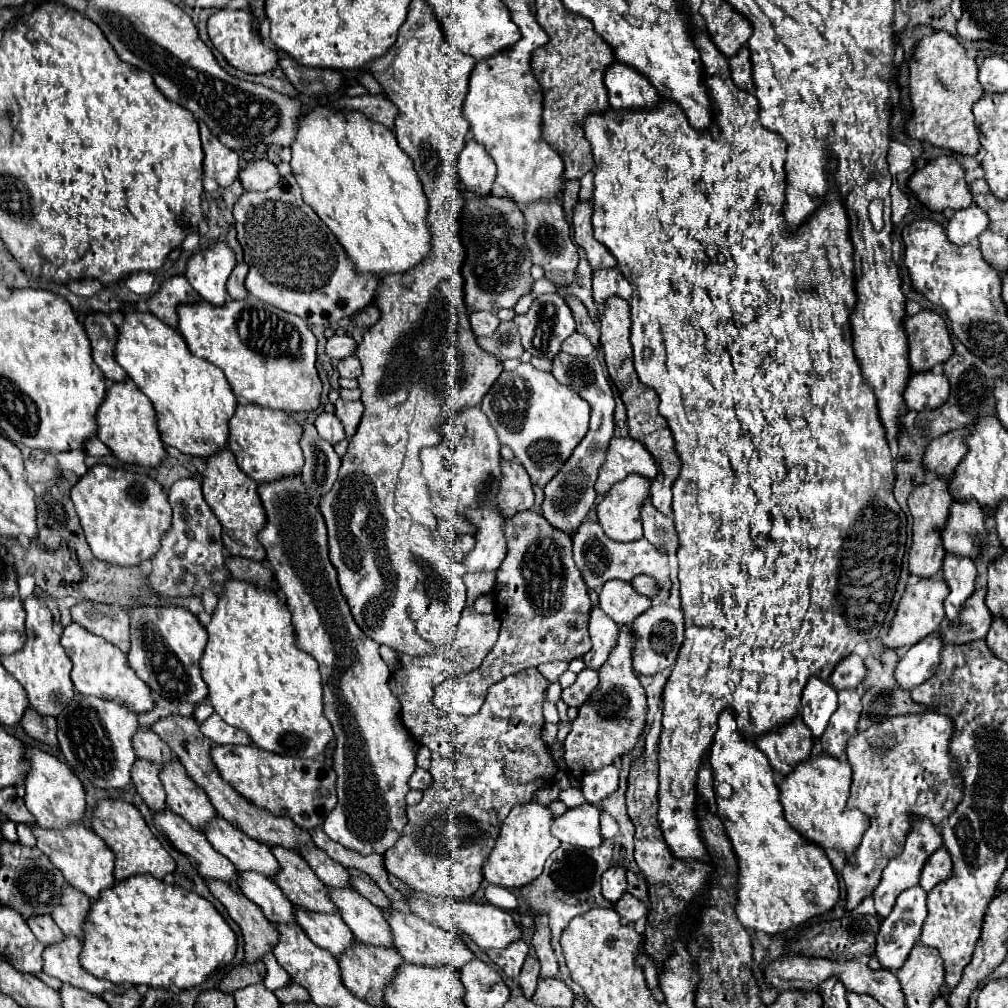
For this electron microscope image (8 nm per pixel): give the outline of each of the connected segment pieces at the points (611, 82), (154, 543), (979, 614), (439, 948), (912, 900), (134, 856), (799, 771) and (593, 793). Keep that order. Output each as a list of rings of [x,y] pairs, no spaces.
[[[615,61],[615,67],[607,71],[607,85],[609,105],[613,109],[651,109],[659,103],[659,95],[655,87],[639,75],[633,67],[625,67],[625,63]]]
[[[93,465],[73,485],[71,501],[93,555],[113,565],[141,565],[151,559],[159,549],[161,535],[171,525],[171,505],[161,485],[147,475],[127,469]]]
[[[975,589],[975,595],[963,603],[963,611],[959,613],[959,623],[939,629],[943,643],[971,643],[975,639],[983,639],[991,627],[991,613],[985,605],[987,589]]]
[[[389,907],[385,909],[385,919],[391,927],[391,937],[393,937],[393,945],[397,947],[399,955],[403,955],[403,959],[407,963],[417,963],[417,965],[431,965],[431,967],[437,967],[437,965],[451,965],[455,967],[457,971],[469,963],[475,955],[465,947],[465,943],[453,935],[453,933],[447,933],[431,923],[427,923],[425,919],[409,913],[409,911],[401,911],[397,907]]]
[[[915,885],[911,889],[905,889],[899,897],[897,897],[897,903],[893,907],[893,911],[889,913],[889,917],[881,923],[881,929],[877,933],[877,945],[875,945],[875,957],[879,959],[881,967],[883,969],[889,969],[889,971],[899,971],[905,963],[905,959],[909,957],[913,945],[917,943],[919,935],[921,935],[921,925],[927,917],[927,907],[925,907],[925,899],[927,899],[927,893]]]
[[[123,799],[97,801],[97,805],[93,807],[91,829],[107,843],[107,847],[113,847],[115,881],[123,881],[123,879],[127,879],[131,875],[139,875],[139,873],[149,873],[149,875],[161,879],[163,875],[175,871],[175,861],[161,847],[161,843],[155,839],[155,835],[147,827],[147,823],[141,817],[141,813],[137,811],[137,807],[133,807],[131,803],[127,803]]]
[[[819,755],[805,759],[791,775],[781,777],[777,783],[779,799],[785,819],[795,827],[805,839],[819,843],[819,847],[843,851],[847,857],[857,849],[863,833],[867,831],[867,815],[857,809],[846,809],[847,795],[851,787],[851,765],[841,759],[831,759],[831,755]]]
[[[611,763],[609,767],[601,767],[599,771],[591,771],[581,781],[581,791],[589,803],[599,803],[607,799],[619,783],[619,767]]]

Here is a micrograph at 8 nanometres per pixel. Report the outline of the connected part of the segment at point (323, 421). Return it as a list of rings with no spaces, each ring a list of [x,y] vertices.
[[[319,413],[317,419],[315,419],[315,427],[319,431],[319,435],[329,441],[329,443],[339,443],[341,439],[345,439],[345,431],[343,431],[343,425],[341,421],[335,417],[335,413]]]

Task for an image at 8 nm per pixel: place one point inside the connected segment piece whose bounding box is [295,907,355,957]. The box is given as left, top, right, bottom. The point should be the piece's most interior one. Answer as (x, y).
(327, 930)

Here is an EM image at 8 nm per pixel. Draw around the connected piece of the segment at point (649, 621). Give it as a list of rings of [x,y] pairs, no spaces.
[[[653,605],[643,615],[639,615],[639,619],[631,623],[631,631],[635,635],[635,645],[631,651],[633,671],[637,675],[655,675],[663,669],[669,669],[677,659],[679,647],[683,643],[683,631],[685,631],[683,611],[673,609],[669,605]]]

